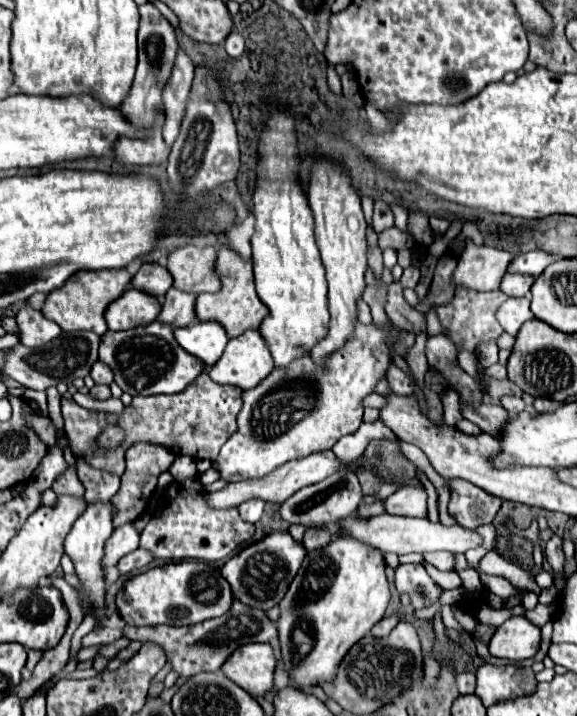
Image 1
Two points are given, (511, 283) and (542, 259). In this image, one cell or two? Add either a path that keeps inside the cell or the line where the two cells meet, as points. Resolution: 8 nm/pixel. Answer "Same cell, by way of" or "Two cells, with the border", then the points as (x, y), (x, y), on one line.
Two cells, with the border (507, 272), (516, 274), (527, 274), (535, 277)

